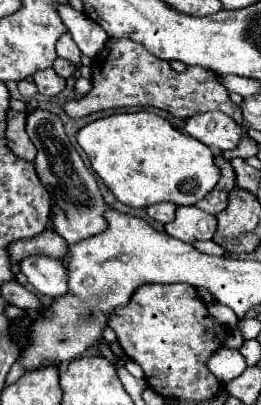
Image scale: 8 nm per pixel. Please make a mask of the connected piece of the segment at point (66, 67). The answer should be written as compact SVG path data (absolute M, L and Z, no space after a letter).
M56 59L54 61L54 65L52 65L52 69L60 75L60 77L64 77L64 79L68 79L68 77L72 77L74 75L74 71L76 71L76 65L74 63L70 63L70 61L66 61L66 59Z

